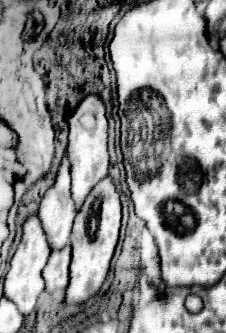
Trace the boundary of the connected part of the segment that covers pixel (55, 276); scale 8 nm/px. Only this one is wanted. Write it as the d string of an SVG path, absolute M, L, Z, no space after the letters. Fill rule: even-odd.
M70 246L54 250L48 264L42 270L46 280L46 292L64 290L68 286L68 266L70 266Z

